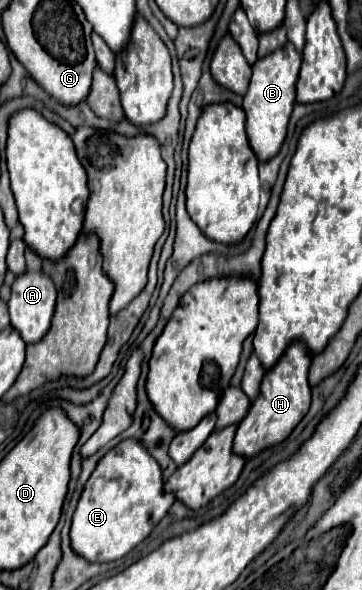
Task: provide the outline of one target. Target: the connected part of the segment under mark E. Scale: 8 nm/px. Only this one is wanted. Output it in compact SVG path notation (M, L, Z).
M134 438L122 440L120 444L116 444L112 450L108 450L98 460L96 470L92 472L92 476L88 478L88 482L82 490L82 496L74 510L72 528L70 528L72 548L76 552L80 552L80 556L84 556L86 560L92 560L92 562L118 560L152 532L152 528L166 516L166 512L174 500L176 498L172 496L172 492L164 492L162 470L158 466L158 462L150 456L150 452L144 448L144 444Z

